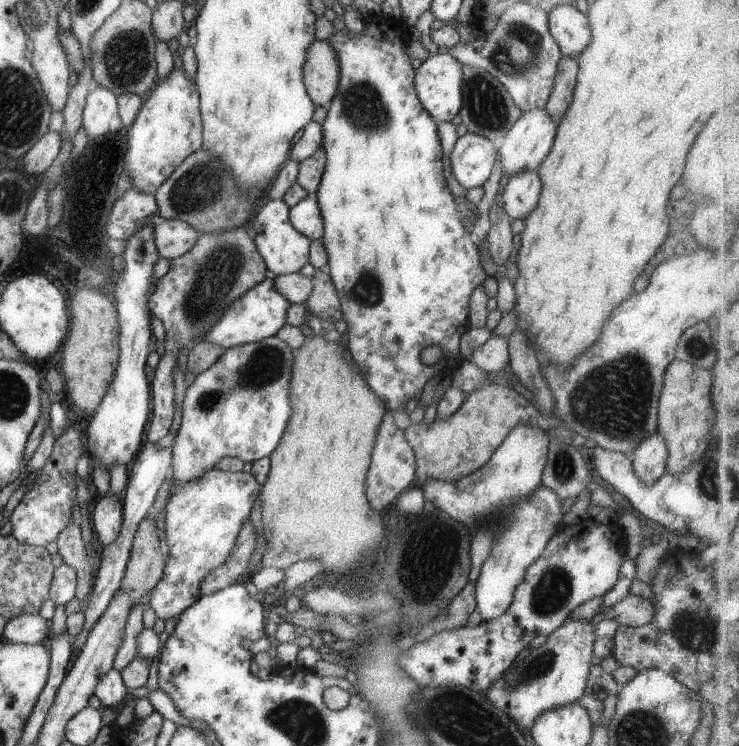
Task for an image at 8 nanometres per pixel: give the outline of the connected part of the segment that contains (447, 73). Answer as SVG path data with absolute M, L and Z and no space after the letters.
M439 50L435 56L429 56L414 70L414 90L417 99L429 117L437 124L450 122L461 107L461 64L455 61L445 50Z

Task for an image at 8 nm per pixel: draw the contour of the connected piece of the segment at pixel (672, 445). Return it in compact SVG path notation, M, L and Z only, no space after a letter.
M676 359L665 368L658 397L656 428L666 445L668 456L665 471L668 474L685 471L712 446L714 440L708 436L715 414L709 401L711 382L709 371Z

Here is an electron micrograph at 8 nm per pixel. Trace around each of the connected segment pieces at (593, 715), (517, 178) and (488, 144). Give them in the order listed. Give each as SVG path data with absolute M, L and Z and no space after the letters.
M591 665L588 668L585 691L576 704L587 712L592 725L606 724L613 715L620 688L599 665Z
M519 171L509 177L509 181L505 184L503 192L499 197L501 209L512 219L523 218L525 214L529 214L539 198L539 176L537 171Z
M469 131L463 134L461 138L457 138L449 154L451 174L455 177L455 181L459 183L459 186L463 187L465 192L476 187L481 187L491 174L497 154L497 143L489 141L482 133Z

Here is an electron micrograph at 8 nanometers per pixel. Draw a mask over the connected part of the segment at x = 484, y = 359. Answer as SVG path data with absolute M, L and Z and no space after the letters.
M491 332L492 336L477 349L471 351L467 360L485 373L499 373L508 365L508 344L505 338Z

